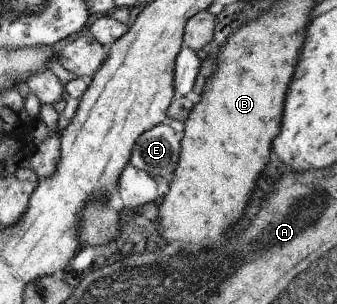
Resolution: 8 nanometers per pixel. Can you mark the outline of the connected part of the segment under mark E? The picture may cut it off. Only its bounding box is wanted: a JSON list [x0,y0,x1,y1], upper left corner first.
[128,122,181,177]

